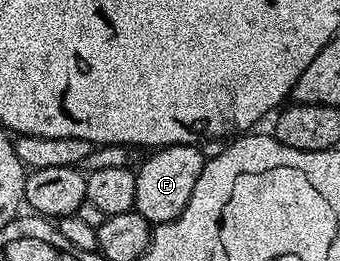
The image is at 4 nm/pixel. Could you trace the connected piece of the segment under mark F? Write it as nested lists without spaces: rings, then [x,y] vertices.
[[[171,144],[169,148],[157,148],[141,162],[140,168],[135,169],[136,185],[134,186],[134,202],[136,203],[135,211],[142,214],[142,218],[146,218],[148,223],[155,226],[157,224],[165,224],[174,218],[178,218],[178,214],[182,214],[182,210],[186,210],[186,202],[190,202],[190,194],[194,194],[194,186],[198,182],[198,174],[202,174],[205,153],[200,153],[201,149],[195,144]]]

